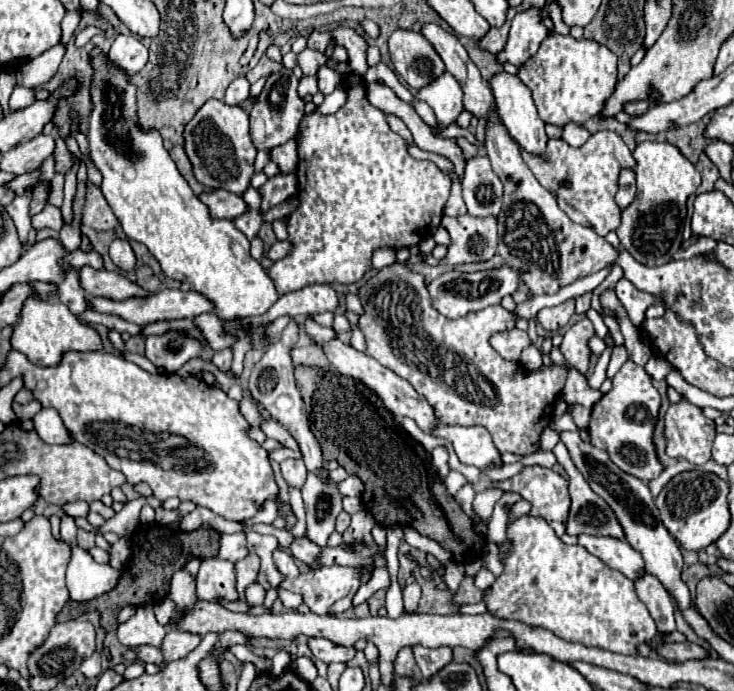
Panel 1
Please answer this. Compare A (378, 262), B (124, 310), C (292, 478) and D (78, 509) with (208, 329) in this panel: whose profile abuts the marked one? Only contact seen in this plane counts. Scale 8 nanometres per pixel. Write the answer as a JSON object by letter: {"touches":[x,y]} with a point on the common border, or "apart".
{"A":"apart","B":{"touches":[204,313]},"C":"apart","D":"apart"}

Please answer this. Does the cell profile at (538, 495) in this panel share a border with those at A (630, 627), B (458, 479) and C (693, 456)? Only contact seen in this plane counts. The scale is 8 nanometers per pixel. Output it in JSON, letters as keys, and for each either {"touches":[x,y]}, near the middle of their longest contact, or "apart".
{"A":{"touches":[546,523]},"B":"apart","C":"apart"}

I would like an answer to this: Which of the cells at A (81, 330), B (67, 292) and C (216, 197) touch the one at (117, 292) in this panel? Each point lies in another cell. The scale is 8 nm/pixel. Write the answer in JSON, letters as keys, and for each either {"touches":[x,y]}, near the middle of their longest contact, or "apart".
{"A":"apart","B":{"touches":[82,286]},"C":"apart"}

